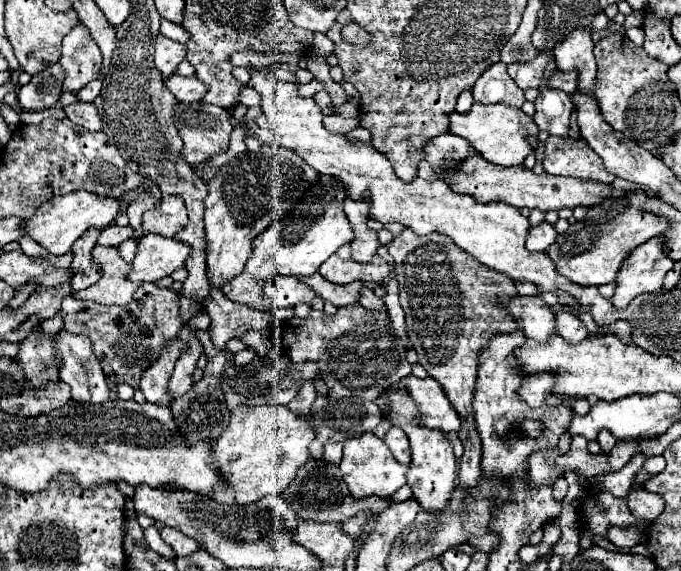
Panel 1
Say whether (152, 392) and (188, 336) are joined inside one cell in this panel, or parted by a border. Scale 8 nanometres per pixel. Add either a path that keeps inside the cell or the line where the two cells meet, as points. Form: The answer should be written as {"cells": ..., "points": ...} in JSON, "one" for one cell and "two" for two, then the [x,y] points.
{"cells":"two","points":[[172,400],[167,389],[169,379],[179,357],[188,351],[186,343],[182,339],[177,338]]}

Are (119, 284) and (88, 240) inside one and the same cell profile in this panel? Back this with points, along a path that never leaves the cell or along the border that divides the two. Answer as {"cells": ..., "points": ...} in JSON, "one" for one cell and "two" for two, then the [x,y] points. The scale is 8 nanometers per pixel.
{"cells":"two","points":[[72,293],[87,289],[87,287],[99,281],[100,271],[98,264],[95,263],[94,256],[92,256],[96,245]]}

